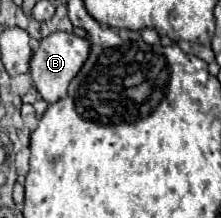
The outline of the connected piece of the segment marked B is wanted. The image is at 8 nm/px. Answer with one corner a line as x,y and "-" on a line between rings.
55,32
53,36
45,38
39,42
37,52
31,58
31,76
33,76
33,86
39,90
41,98
49,104
61,100
67,96
67,86
75,78
75,74
81,70
89,56
89,40
79,38
69,32

